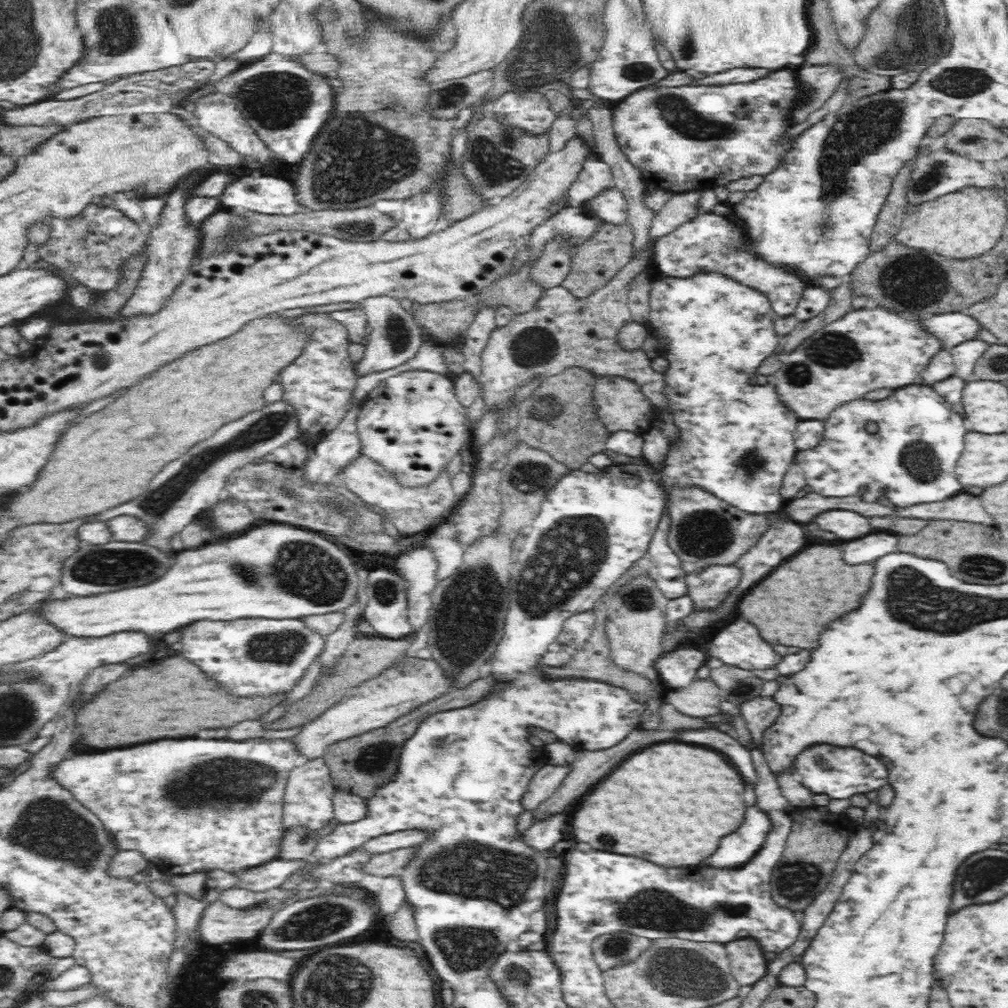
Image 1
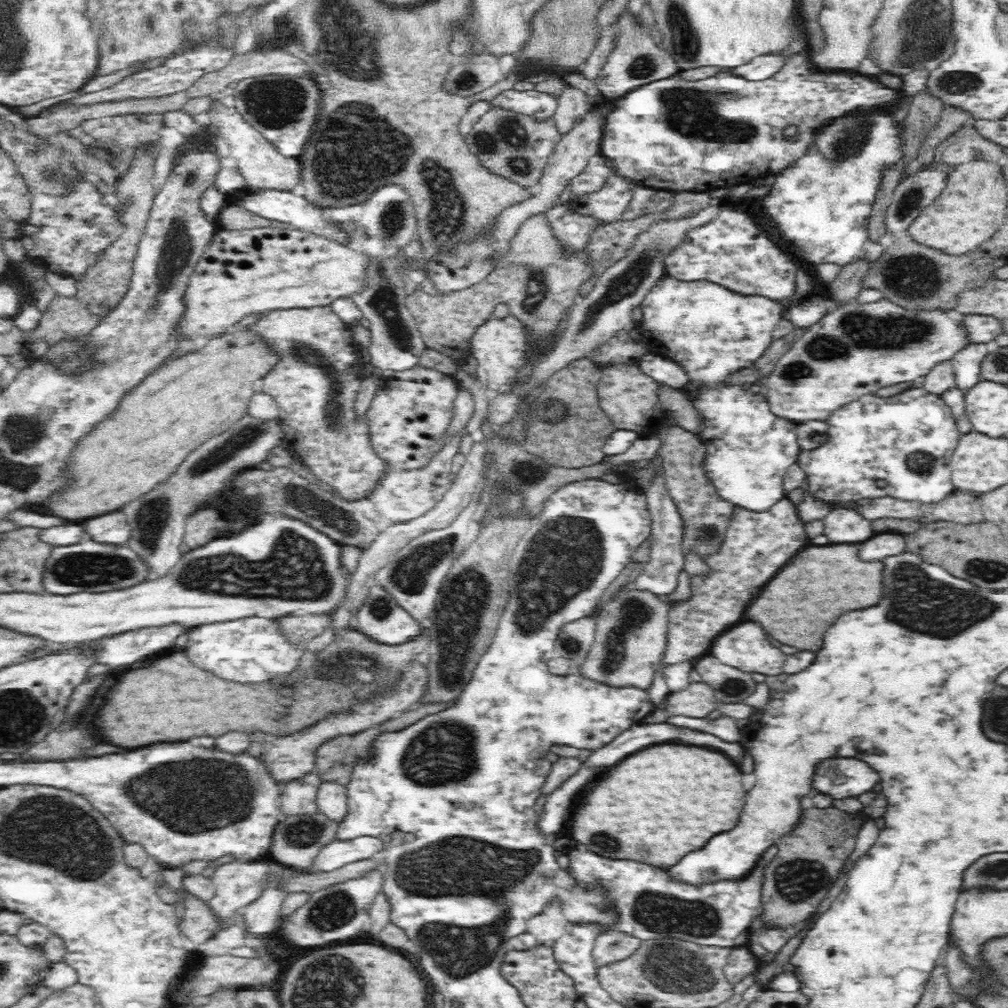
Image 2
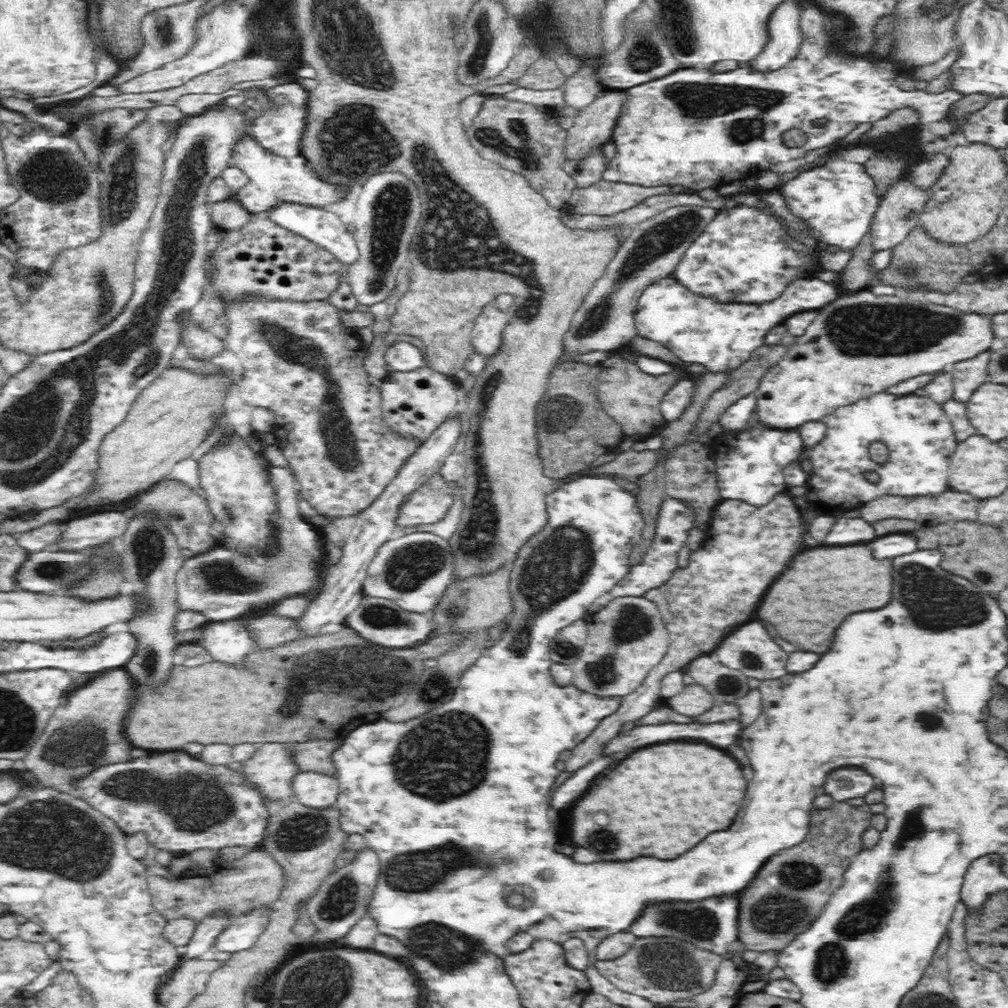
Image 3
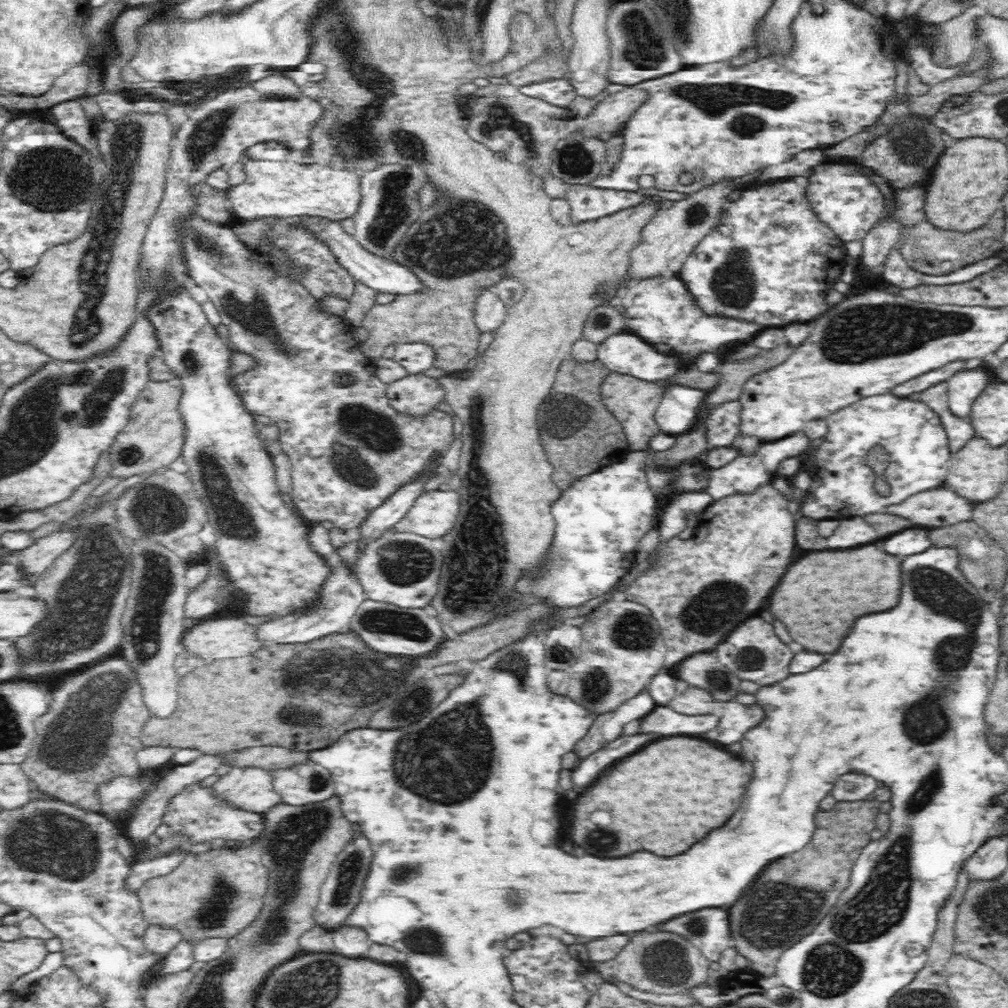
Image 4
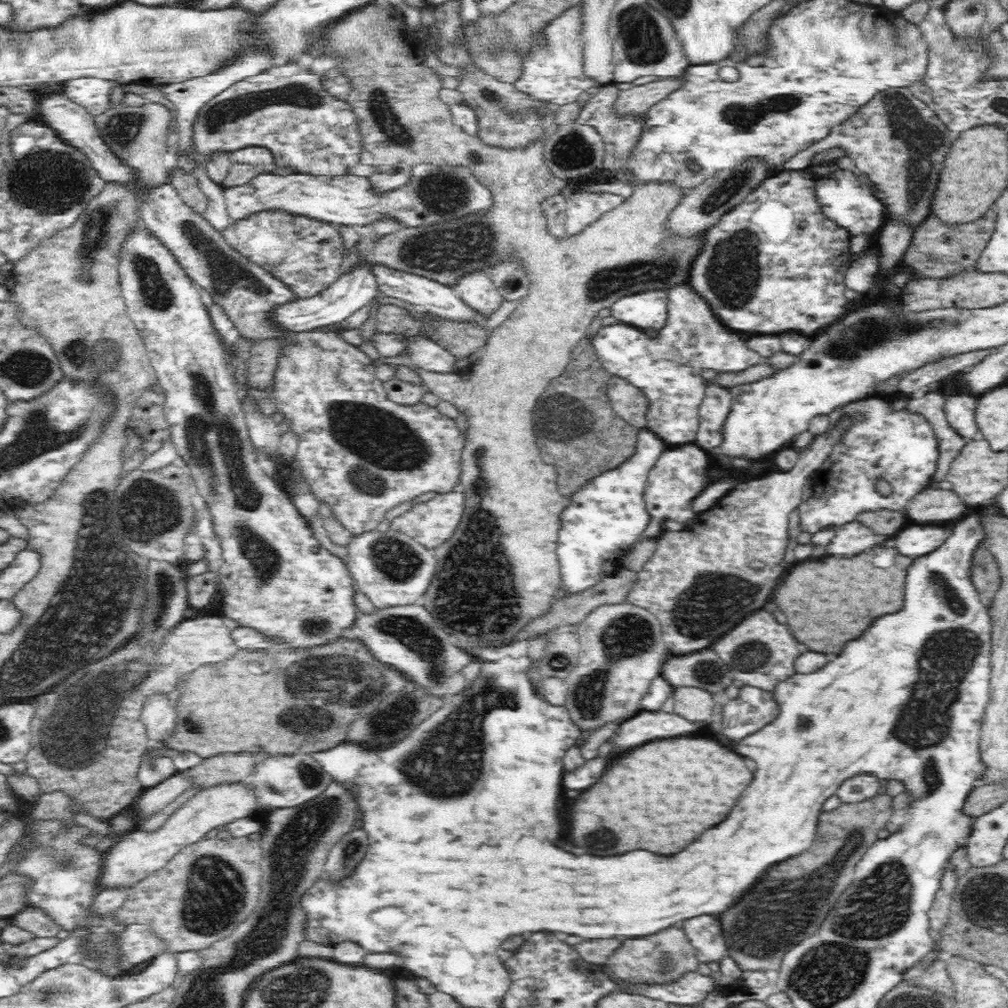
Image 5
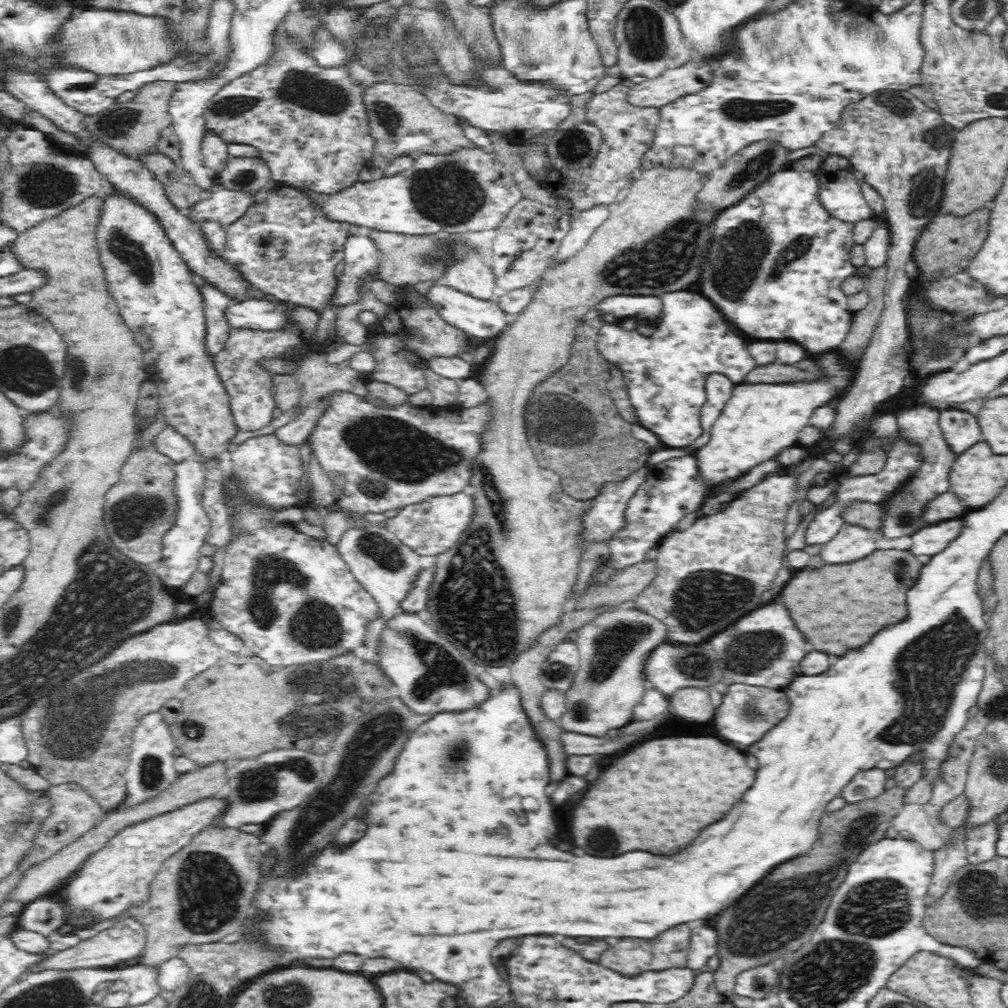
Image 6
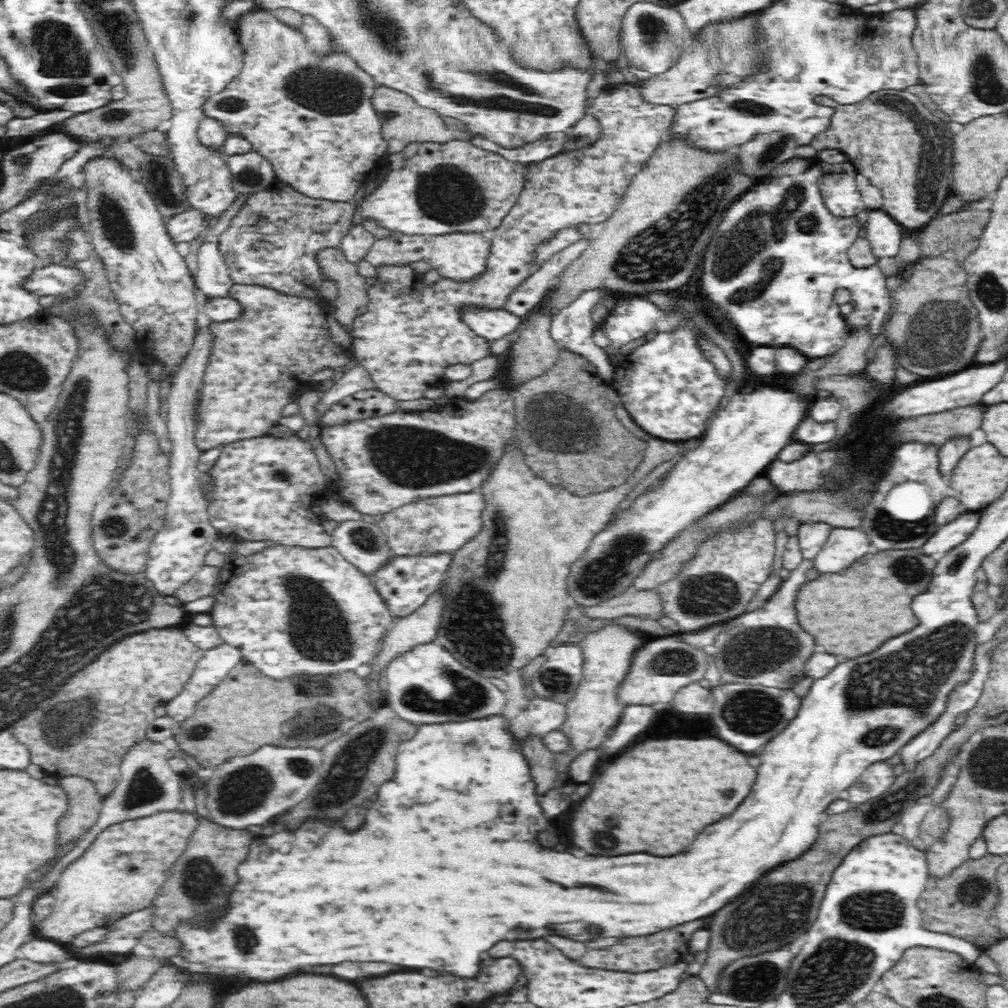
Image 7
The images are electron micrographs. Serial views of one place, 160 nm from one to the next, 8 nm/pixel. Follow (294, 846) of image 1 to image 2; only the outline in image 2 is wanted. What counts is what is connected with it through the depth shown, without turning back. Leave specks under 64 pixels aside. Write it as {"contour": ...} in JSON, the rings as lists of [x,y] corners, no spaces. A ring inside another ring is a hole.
{"contour":[[[308,813],[287,816],[284,822],[278,821],[276,828],[271,834],[271,843],[268,856],[274,858],[282,865],[291,867],[298,874],[318,874],[316,858],[322,852],[322,847],[337,840],[339,822],[327,818],[325,814]]]}

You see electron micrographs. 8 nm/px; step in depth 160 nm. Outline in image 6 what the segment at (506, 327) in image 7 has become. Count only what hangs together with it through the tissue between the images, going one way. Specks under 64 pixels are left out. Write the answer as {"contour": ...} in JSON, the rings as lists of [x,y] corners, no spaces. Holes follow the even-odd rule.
{"contour":[[[442,282],[432,286],[426,296],[430,298],[432,305],[437,306],[437,310],[440,310],[440,314],[442,318],[446,319],[446,322],[466,331],[476,339],[486,341],[488,344],[496,339],[499,334],[502,334],[506,330],[506,326],[516,317],[507,314],[502,308],[498,307],[495,299],[476,298],[448,287]]]}

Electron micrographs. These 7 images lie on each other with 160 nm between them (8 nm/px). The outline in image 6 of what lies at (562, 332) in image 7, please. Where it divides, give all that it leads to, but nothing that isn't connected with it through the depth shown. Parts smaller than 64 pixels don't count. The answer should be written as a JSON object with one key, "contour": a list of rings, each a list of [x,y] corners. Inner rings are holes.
{"contour":[[[614,295],[602,298],[598,304],[594,304],[592,313],[612,313],[618,320],[624,317],[638,317],[646,323],[655,324],[660,308],[662,302],[652,296]]]}

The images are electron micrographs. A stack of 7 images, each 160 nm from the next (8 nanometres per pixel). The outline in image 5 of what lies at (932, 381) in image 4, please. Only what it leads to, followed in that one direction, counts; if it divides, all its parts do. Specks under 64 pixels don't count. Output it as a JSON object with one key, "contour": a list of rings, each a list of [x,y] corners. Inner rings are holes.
{"contour":[[[986,348],[986,350],[963,352],[956,354],[956,356],[950,356],[950,358],[944,358],[944,360],[932,361],[930,364],[926,364],[924,368],[916,368],[910,374],[900,376],[898,386],[906,394],[914,394],[914,392],[924,394],[938,387],[940,380],[946,380],[948,376],[958,374],[964,368],[978,364],[994,351],[994,348]]]}

